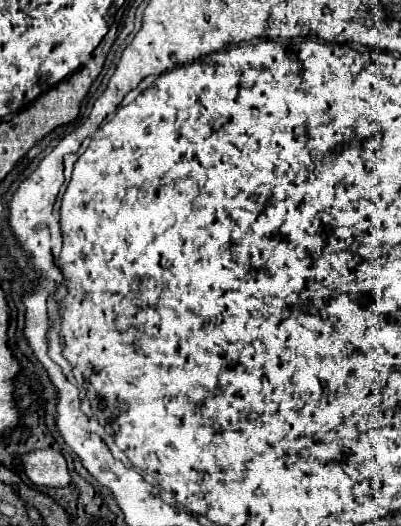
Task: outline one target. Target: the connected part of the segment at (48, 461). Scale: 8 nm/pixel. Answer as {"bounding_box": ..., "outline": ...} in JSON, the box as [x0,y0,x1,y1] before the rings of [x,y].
{"bounding_box":[23,449,69,487],"outline":[[[37,449],[23,455],[23,467],[31,483],[45,487],[69,485],[69,469],[65,457],[57,449]]]}

